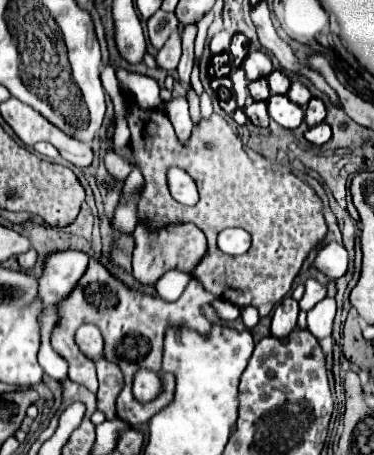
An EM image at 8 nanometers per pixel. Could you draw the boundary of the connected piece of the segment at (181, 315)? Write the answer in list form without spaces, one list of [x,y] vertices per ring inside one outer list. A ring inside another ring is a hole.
[[[89,257],[89,265],[87,265],[83,277],[77,281],[73,291],[61,303],[57,303],[59,321],[51,331],[51,347],[69,363],[67,377],[71,381],[87,387],[89,391],[97,391],[95,363],[89,357],[85,357],[85,353],[79,351],[79,347],[75,345],[75,339],[73,339],[79,325],[83,325],[83,323],[97,325],[101,335],[103,335],[103,341],[105,341],[103,357],[107,361],[119,363],[119,367],[123,371],[123,389],[117,397],[117,417],[123,423],[127,423],[129,427],[137,427],[137,425],[147,423],[173,397],[173,375],[161,375],[161,353],[163,353],[165,327],[169,327],[169,325],[189,325],[197,331],[209,331],[209,321],[205,321],[201,317],[201,305],[207,305],[215,299],[217,297],[213,293],[207,293],[197,279],[195,281],[191,279],[187,291],[183,293],[183,297],[179,301],[165,303],[165,301],[157,299],[155,295],[127,287],[121,279],[113,277],[99,259]],[[139,367],[155,371],[161,377],[163,389],[149,403],[139,403],[131,393],[133,375],[139,371]]]

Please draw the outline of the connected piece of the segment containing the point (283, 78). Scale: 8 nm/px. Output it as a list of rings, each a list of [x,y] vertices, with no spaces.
[[[281,69],[273,71],[273,73],[267,77],[267,81],[269,81],[271,93],[275,93],[275,95],[285,95],[285,93],[289,91],[289,85],[291,85],[289,77],[287,77],[285,71],[281,71]]]

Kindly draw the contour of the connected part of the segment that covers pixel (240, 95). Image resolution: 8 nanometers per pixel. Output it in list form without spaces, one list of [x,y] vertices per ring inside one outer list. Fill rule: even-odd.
[[[239,67],[233,75],[231,75],[231,81],[233,81],[233,89],[235,89],[235,101],[237,101],[237,107],[245,107],[245,99],[249,97],[247,93],[247,77],[245,77],[245,71]]]

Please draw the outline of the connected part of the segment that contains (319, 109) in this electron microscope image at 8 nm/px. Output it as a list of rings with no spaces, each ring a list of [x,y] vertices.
[[[311,99],[309,105],[307,105],[307,111],[305,111],[305,123],[309,127],[313,127],[313,125],[319,125],[323,119],[325,119],[325,105],[323,105],[323,101]]]

